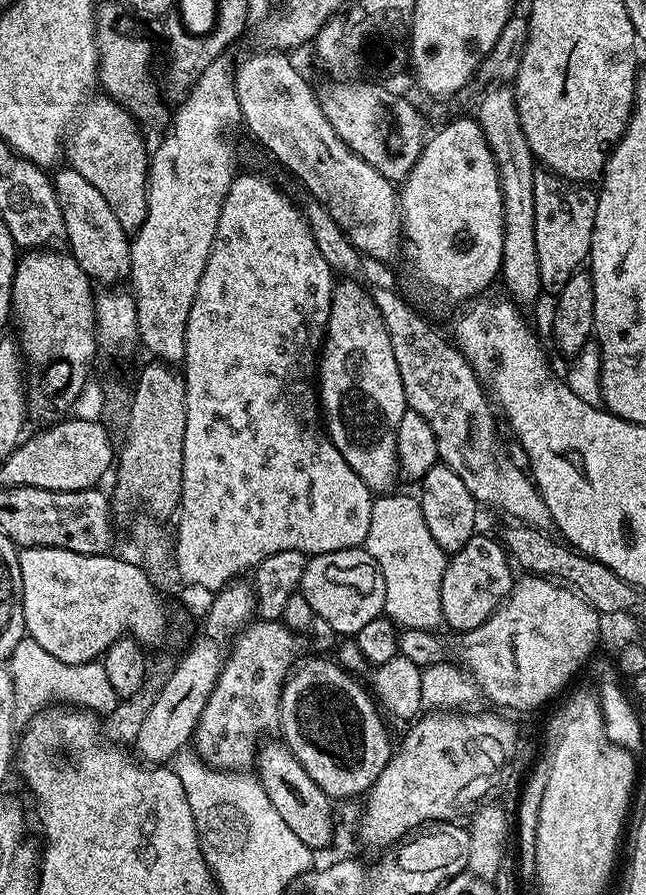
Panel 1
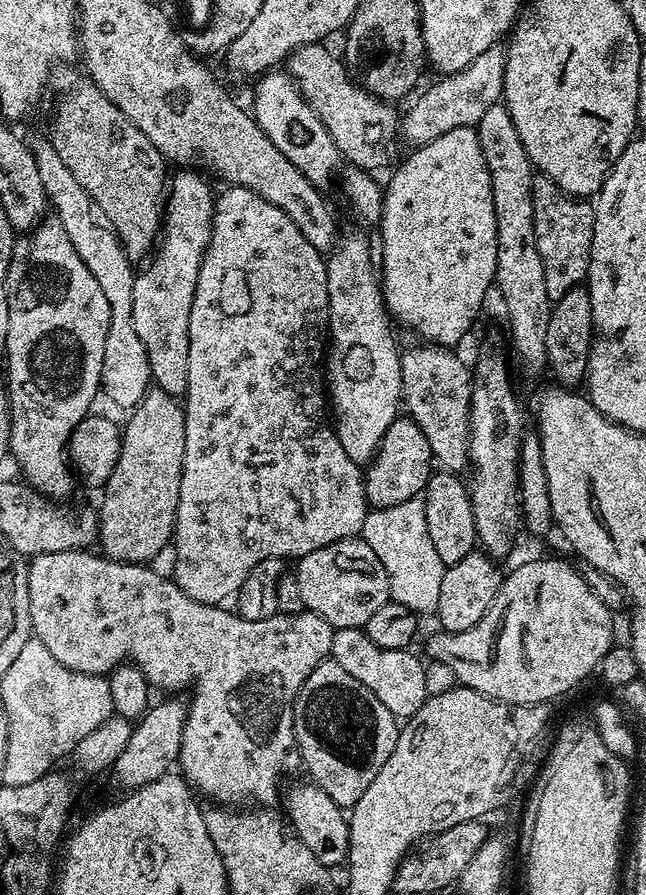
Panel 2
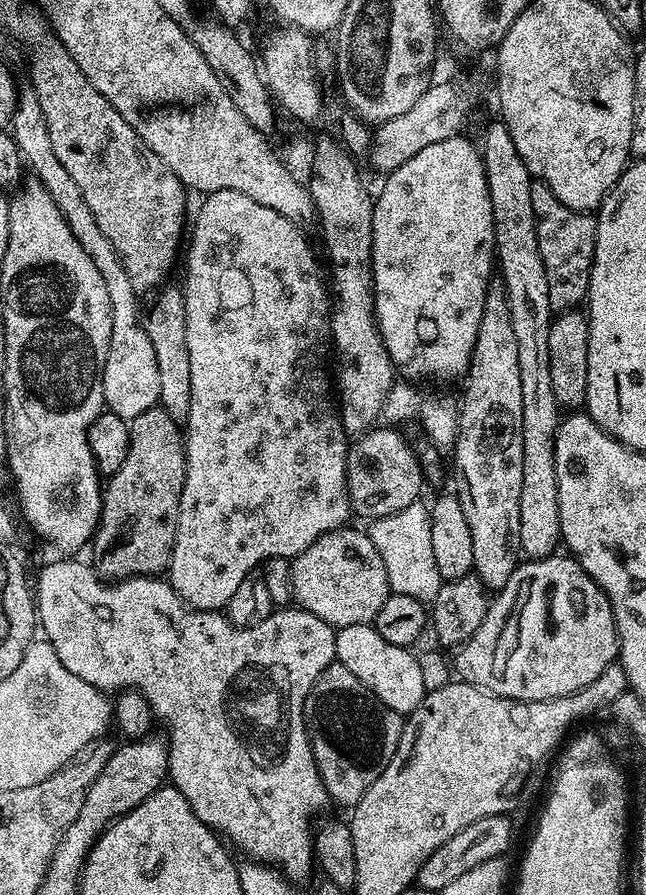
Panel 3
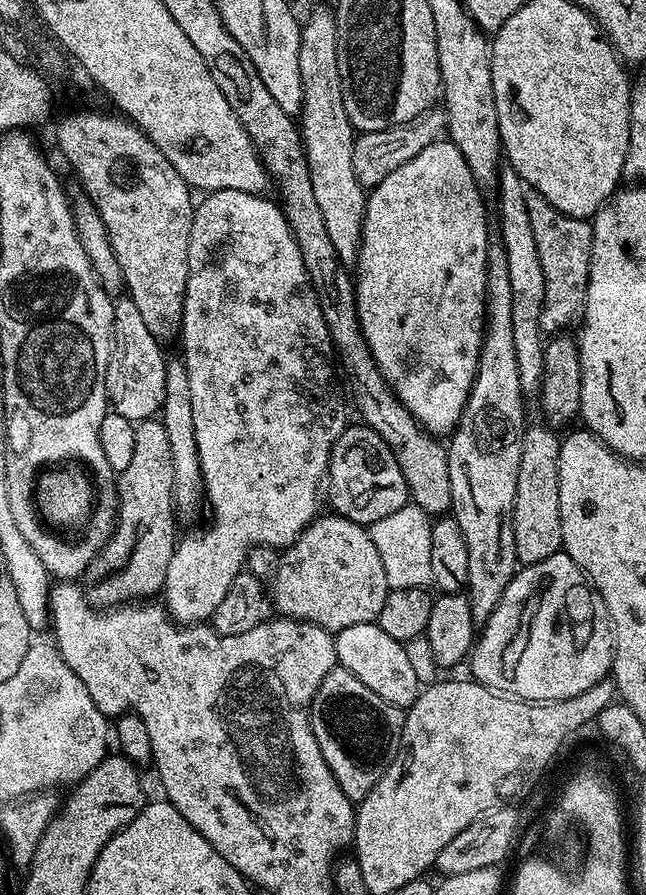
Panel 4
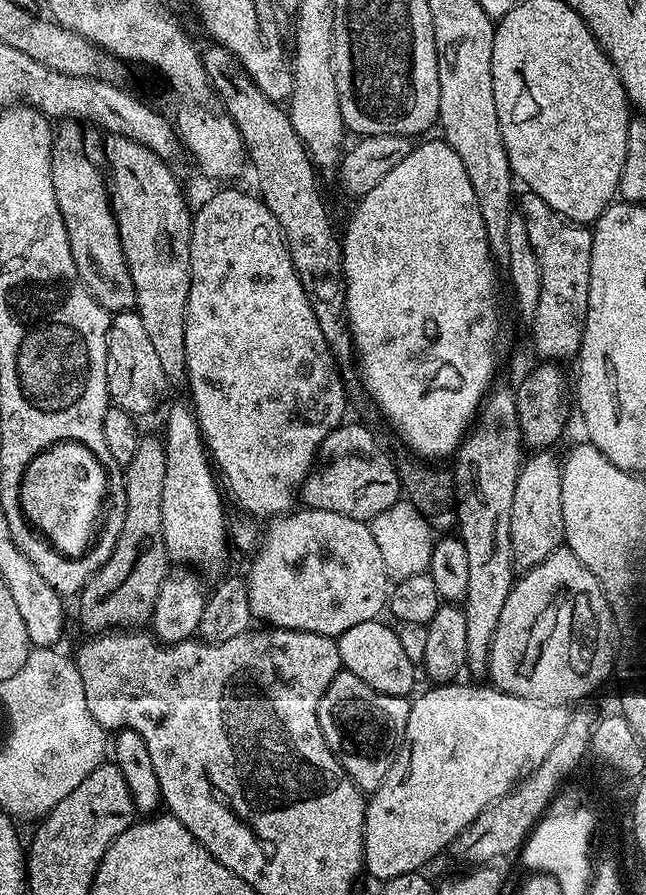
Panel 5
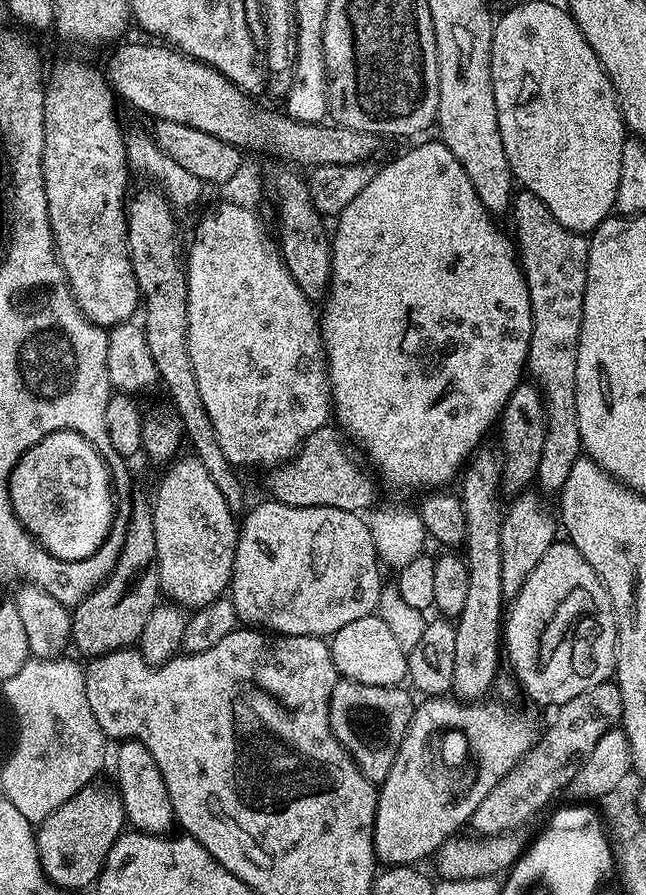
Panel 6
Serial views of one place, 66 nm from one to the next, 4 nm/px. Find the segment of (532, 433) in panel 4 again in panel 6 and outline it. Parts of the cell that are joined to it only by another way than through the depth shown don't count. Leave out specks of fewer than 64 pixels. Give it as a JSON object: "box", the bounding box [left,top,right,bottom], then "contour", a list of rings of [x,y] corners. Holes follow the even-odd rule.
{"box":[502,490,558,602],"contour":[[[525,490],[513,499],[516,501],[509,508],[507,505],[504,512],[504,521],[502,522],[502,594],[505,601],[511,602],[516,597],[518,590],[522,590],[530,570],[534,570],[534,566],[538,566],[538,562],[542,562],[542,554],[546,554],[549,546],[557,543],[558,520],[553,513],[552,516],[548,513],[548,508],[544,505],[543,499],[545,500],[545,497],[539,491]]]}

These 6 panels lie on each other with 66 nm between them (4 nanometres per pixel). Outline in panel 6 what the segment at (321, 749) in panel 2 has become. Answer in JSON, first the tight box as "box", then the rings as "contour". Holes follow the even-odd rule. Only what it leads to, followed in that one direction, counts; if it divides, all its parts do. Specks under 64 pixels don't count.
{"box":[330,678,414,784],"contour":[[[343,678],[337,679],[330,694],[330,730],[336,741],[352,755],[352,761],[371,784],[383,784],[390,774],[390,766],[394,766],[394,758],[412,721],[414,699],[411,695],[413,693],[404,686],[366,686],[362,682]]]}

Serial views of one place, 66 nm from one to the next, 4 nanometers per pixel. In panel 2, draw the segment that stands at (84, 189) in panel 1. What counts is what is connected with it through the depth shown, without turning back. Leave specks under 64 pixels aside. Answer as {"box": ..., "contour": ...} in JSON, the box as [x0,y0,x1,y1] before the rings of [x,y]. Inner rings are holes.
{"box":[31,139,151,410],"contour":[[[49,139],[31,143],[32,153],[41,175],[43,189],[46,190],[49,205],[55,219],[66,231],[70,244],[74,246],[79,258],[98,281],[106,302],[110,302],[111,318],[107,328],[106,347],[102,360],[101,393],[116,406],[131,410],[151,387],[149,359],[146,358],[145,344],[134,331],[133,318],[133,278],[135,269],[125,254],[116,233],[106,225],[95,211],[86,190],[66,167],[66,162],[58,157]]]}

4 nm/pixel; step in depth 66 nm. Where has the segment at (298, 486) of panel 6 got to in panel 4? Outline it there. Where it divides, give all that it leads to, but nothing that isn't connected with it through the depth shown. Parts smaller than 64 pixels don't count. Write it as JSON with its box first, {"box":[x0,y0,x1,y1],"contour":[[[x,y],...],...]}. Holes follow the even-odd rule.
{"box":[326,422,410,526],"contour":[[[362,422],[354,424],[345,427],[332,447],[326,477],[326,504],[337,516],[371,526],[378,522],[378,518],[387,518],[394,514],[394,510],[402,510],[402,506],[410,502],[410,497],[402,466],[398,464],[398,458],[394,458],[390,446],[382,442],[373,428],[367,428]]]}

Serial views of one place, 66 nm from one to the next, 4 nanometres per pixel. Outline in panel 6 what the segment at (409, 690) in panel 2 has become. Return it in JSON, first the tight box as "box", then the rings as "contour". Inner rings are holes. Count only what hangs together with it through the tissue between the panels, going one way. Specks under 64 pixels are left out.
{"box":[330,614,408,688],"contour":[[[379,614],[358,618],[350,626],[342,626],[330,638],[334,666],[343,679],[362,682],[366,686],[390,686],[395,688],[405,683],[408,674],[408,653],[398,646],[394,633],[382,622]]]}

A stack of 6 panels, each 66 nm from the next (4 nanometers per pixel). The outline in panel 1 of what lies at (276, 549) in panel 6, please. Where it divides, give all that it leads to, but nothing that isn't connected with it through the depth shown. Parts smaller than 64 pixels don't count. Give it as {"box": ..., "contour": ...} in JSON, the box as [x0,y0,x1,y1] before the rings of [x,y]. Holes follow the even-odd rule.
{"box":[298,548,386,638],"contour":[[[347,548],[308,556],[298,591],[310,602],[316,620],[324,620],[333,633],[352,638],[362,626],[374,622],[384,611],[386,582],[367,548]]]}

